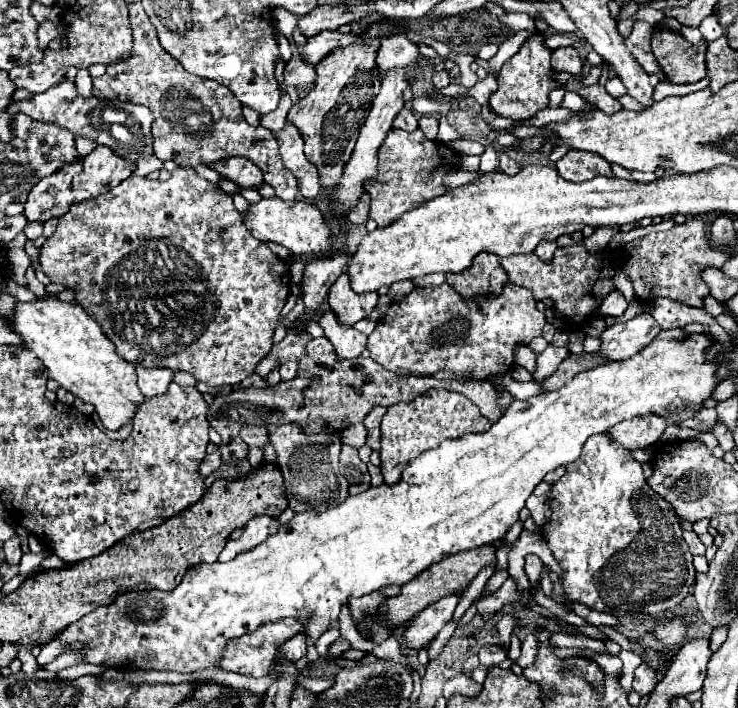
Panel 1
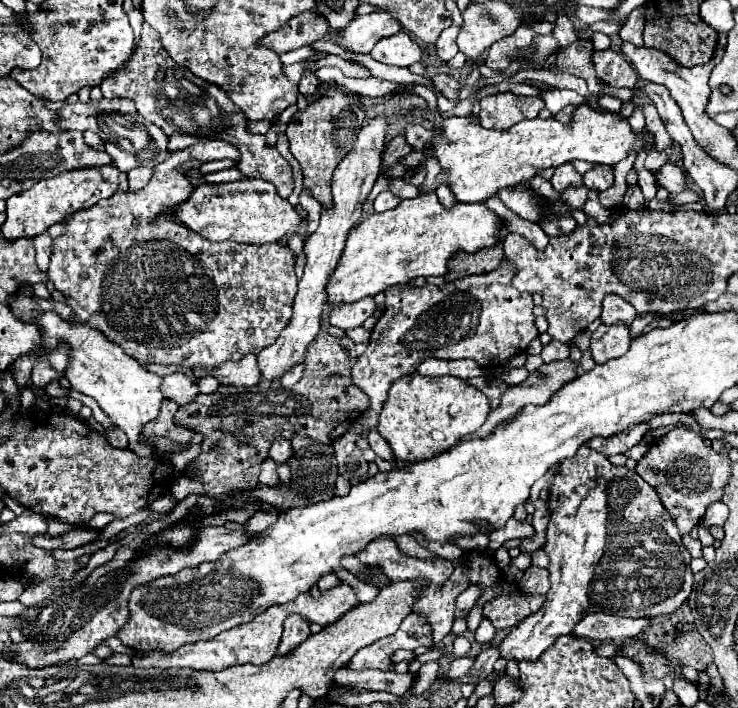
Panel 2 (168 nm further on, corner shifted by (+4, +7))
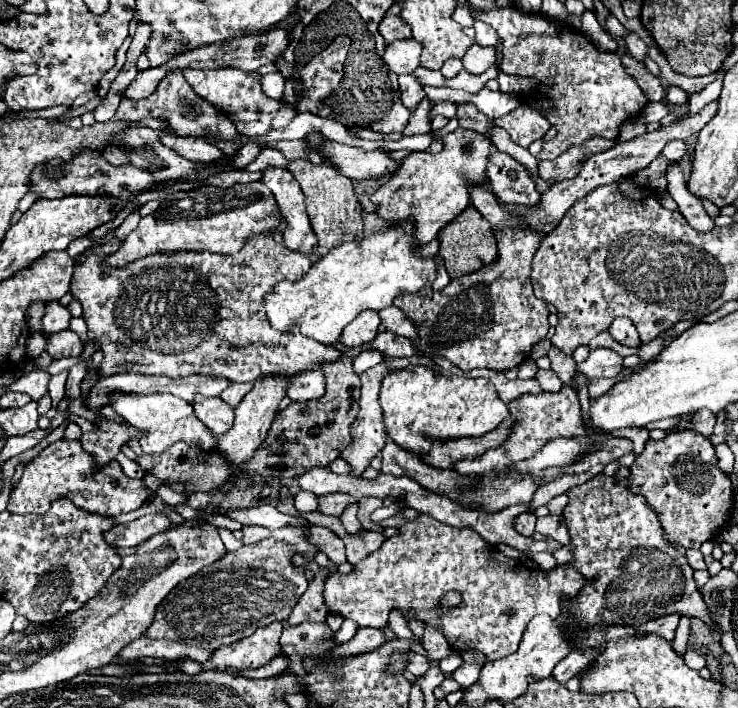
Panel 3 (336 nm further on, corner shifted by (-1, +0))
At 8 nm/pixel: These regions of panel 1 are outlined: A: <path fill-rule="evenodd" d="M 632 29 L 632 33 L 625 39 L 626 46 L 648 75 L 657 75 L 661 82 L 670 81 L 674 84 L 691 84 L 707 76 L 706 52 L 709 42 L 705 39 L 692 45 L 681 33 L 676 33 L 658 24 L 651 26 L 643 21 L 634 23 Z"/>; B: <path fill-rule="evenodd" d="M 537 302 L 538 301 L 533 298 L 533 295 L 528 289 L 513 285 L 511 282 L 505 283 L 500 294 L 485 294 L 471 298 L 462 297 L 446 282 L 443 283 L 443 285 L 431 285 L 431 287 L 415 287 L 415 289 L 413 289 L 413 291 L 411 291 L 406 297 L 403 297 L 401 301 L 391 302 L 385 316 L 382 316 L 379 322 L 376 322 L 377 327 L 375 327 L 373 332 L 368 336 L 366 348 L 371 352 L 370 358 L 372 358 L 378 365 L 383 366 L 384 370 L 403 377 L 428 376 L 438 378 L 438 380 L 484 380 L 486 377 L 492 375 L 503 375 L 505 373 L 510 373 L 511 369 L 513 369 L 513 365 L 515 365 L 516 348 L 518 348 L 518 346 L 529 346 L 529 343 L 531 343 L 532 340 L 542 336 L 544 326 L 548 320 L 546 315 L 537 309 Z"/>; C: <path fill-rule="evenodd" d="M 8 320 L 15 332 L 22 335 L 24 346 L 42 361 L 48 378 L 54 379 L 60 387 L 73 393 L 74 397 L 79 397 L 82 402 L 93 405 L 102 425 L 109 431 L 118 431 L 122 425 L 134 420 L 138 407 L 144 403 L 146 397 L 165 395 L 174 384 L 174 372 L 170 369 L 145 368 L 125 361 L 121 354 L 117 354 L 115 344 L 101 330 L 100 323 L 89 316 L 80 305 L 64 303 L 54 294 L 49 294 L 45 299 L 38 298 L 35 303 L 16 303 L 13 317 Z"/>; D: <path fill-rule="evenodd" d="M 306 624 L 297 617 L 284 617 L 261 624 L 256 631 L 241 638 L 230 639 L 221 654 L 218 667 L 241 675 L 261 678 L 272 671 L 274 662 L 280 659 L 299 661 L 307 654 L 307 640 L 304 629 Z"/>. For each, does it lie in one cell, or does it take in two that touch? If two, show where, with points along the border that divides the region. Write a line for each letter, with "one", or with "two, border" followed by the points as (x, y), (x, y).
A: two, border (653, 26), (650, 38), (651, 52), (664, 74), (670, 80)
B: one
C: two, border (136, 366), (136, 385), (146, 396)
D: two, border (302, 633), (295, 634), (279, 648), (275, 655), (277, 660)

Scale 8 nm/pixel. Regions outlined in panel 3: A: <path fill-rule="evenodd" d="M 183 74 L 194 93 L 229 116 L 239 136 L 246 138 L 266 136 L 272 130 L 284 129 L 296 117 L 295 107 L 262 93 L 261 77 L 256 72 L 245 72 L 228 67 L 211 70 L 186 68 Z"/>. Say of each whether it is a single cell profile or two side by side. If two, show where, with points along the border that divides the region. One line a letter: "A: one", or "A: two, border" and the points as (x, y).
A: one

